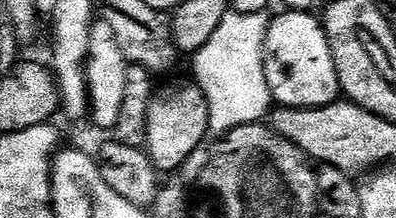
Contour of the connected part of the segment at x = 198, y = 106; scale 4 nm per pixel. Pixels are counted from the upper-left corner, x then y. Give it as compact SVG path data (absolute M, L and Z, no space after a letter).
M190 84L184 88L176 88L171 93L166 92L162 96L155 95L148 113L147 150L152 157L157 171L166 174L174 173L194 150L203 145L209 135L209 108L207 100L196 84Z

